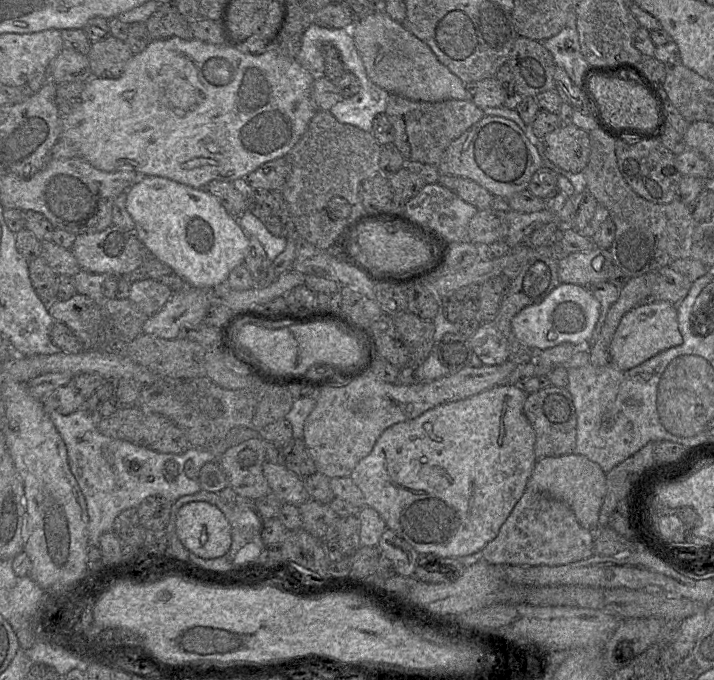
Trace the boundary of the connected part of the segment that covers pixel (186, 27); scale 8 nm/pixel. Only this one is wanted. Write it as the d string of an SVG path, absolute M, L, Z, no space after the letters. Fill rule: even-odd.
M161 5L145 22L152 40L179 37L193 39L193 33L187 19L175 5Z

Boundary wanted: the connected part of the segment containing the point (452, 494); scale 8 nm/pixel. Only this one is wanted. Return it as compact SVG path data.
M501 384L469 398L438 405L414 419L387 428L376 441L372 451L355 466L350 475L364 495L365 506L376 510L386 523L386 528L402 537L419 555L432 554L462 559L481 551L498 535L501 526L524 494L527 481L537 461L534 453L535 432L523 410L527 395L521 385Z

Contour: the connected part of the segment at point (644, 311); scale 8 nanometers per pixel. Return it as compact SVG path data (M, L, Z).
M648 300L622 317L610 344L610 363L620 370L628 370L682 342L677 305L668 301Z

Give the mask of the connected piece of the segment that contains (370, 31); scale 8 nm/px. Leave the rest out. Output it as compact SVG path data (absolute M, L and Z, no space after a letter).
M379 6L363 18L355 18L351 34L369 79L390 94L426 102L467 99L465 83L438 60L426 43L408 31L402 23L394 21Z

